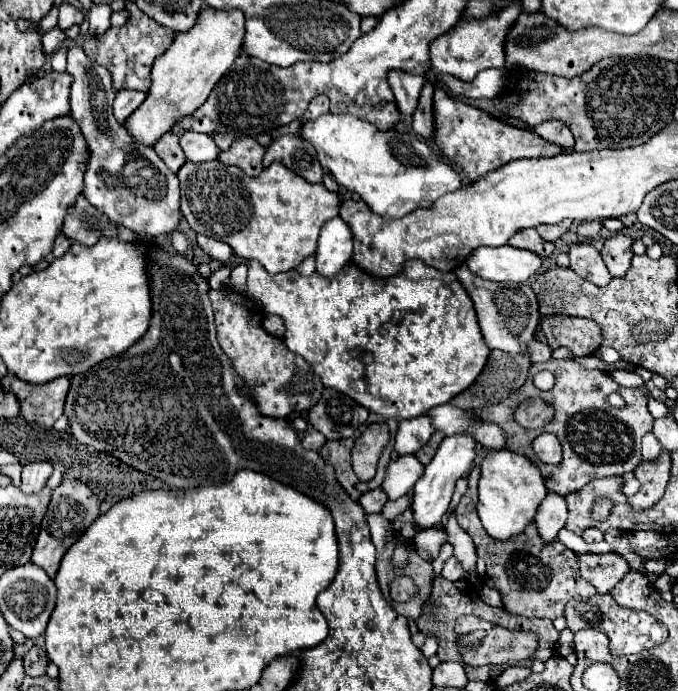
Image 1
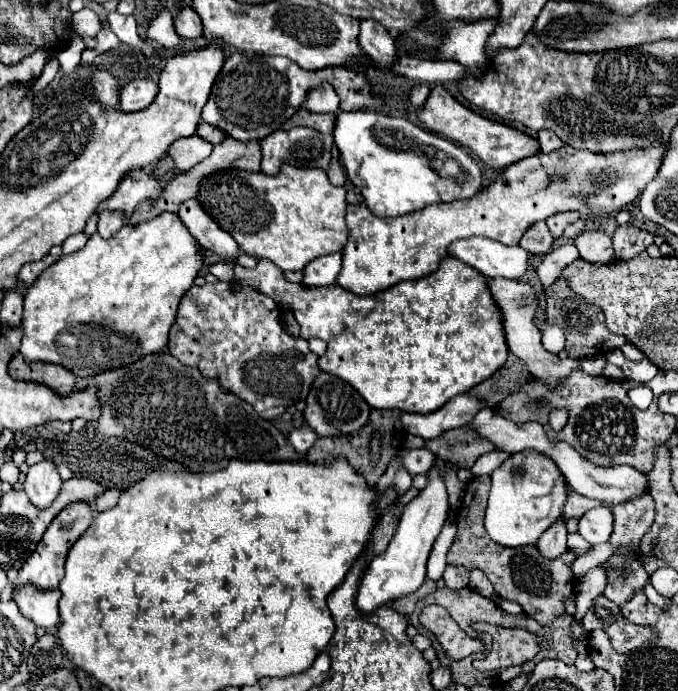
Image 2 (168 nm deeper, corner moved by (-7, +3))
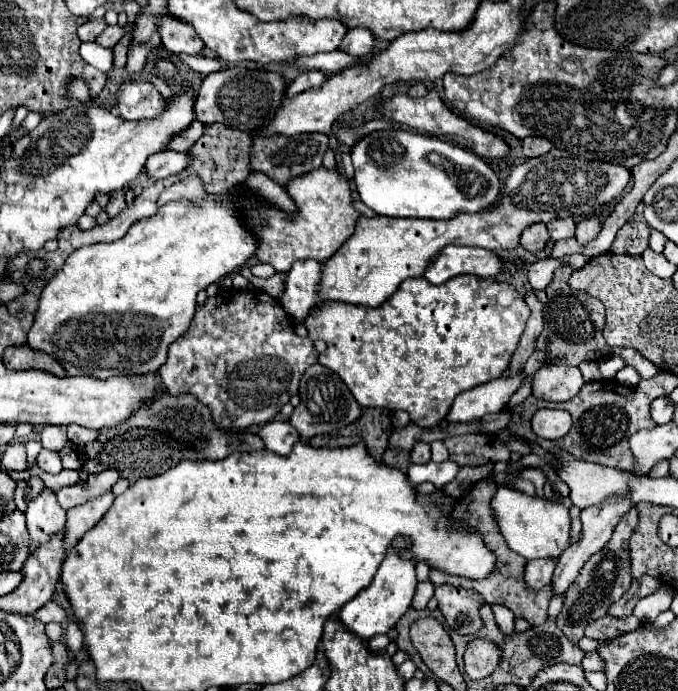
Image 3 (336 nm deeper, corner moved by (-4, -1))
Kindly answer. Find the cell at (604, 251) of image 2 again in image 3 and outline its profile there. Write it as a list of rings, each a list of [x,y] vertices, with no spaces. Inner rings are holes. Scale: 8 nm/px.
[[[593,216],[593,218],[585,218],[577,224],[577,242],[581,244],[587,244],[589,240],[597,238],[599,230],[603,226],[603,220],[599,216]]]

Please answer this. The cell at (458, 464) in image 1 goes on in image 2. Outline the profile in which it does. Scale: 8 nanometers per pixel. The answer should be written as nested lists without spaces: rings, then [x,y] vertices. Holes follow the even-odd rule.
[[[438,462],[432,466],[432,470],[428,472],[428,484],[424,490],[420,490],[420,494],[406,504],[398,530],[388,546],[388,550],[380,556],[376,556],[364,576],[362,576],[362,584],[356,596],[356,606],[362,612],[372,612],[384,604],[390,604],[396,598],[402,598],[406,594],[412,594],[414,590],[418,590],[420,582],[424,582],[426,578],[426,560],[428,554],[432,550],[432,544],[436,540],[436,536],[440,534],[446,516],[448,516],[448,490],[446,490],[446,482],[444,482],[444,474],[450,470],[458,470],[458,466],[454,462]]]

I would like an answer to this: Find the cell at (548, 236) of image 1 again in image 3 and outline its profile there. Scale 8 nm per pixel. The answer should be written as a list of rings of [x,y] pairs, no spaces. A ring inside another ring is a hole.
[[[555,218],[547,224],[551,240],[565,240],[565,238],[575,238],[575,220],[573,218]]]

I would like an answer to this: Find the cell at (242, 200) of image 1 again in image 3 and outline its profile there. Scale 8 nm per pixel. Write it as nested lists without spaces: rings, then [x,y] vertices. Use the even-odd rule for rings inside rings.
[[[317,168],[301,178],[293,178],[287,184],[289,196],[295,200],[299,214],[285,214],[277,208],[253,200],[253,206],[245,206],[245,226],[257,236],[259,248],[255,252],[259,262],[275,266],[277,272],[287,272],[297,260],[331,258],[339,246],[353,234],[359,220],[359,212],[353,206],[349,180],[337,170]]]

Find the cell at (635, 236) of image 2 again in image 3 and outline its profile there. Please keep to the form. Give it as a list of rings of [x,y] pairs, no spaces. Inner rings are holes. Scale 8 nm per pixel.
[[[631,220],[627,222],[615,236],[613,244],[611,244],[611,250],[613,254],[631,254],[631,256],[637,256],[641,254],[647,244],[649,244],[649,226],[641,220]]]

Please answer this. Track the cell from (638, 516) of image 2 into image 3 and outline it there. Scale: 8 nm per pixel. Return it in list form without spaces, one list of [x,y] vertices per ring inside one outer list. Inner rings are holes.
[[[629,510],[621,522],[617,524],[611,540],[605,544],[605,548],[597,554],[593,554],[581,574],[577,576],[577,580],[569,586],[569,590],[565,592],[565,602],[563,602],[563,610],[557,616],[557,626],[563,630],[563,634],[571,640],[571,642],[579,642],[583,638],[583,630],[585,626],[589,626],[589,622],[603,618],[609,612],[609,606],[613,602],[617,602],[631,586],[631,562],[629,562],[629,536],[637,526],[637,510]]]

